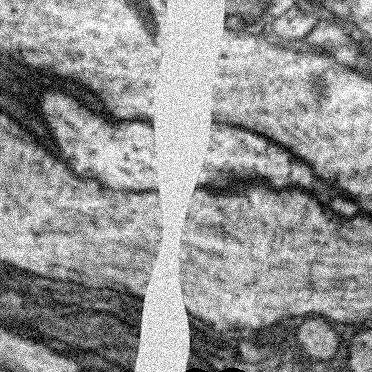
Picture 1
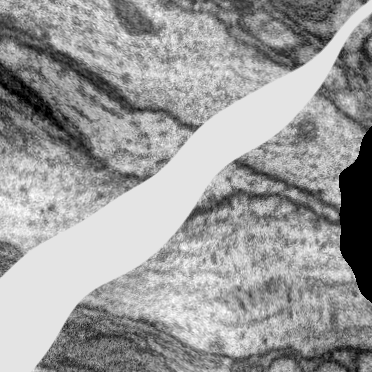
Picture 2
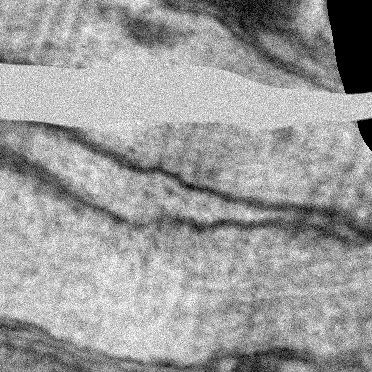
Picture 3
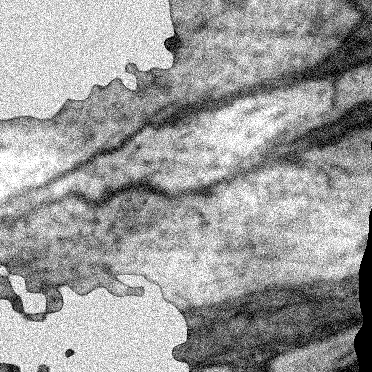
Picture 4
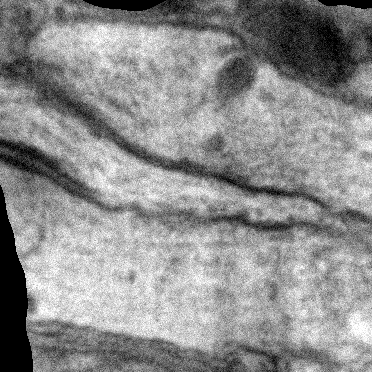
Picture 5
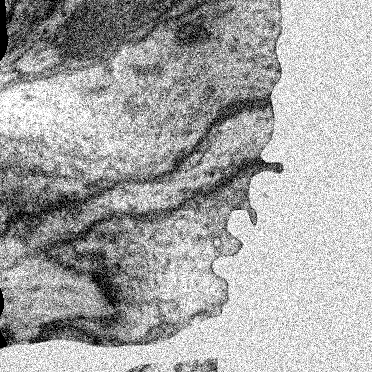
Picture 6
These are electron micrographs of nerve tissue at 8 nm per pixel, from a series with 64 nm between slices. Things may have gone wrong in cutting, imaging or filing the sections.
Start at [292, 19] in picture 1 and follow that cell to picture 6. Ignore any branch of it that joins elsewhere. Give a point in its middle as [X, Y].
[42, 57]

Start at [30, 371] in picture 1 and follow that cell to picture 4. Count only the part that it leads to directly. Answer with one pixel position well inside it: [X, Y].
[326, 356]

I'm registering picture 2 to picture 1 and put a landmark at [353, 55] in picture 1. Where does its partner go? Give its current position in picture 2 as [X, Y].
[344, 100]

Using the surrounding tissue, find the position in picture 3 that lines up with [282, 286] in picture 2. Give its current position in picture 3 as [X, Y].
[297, 300]

